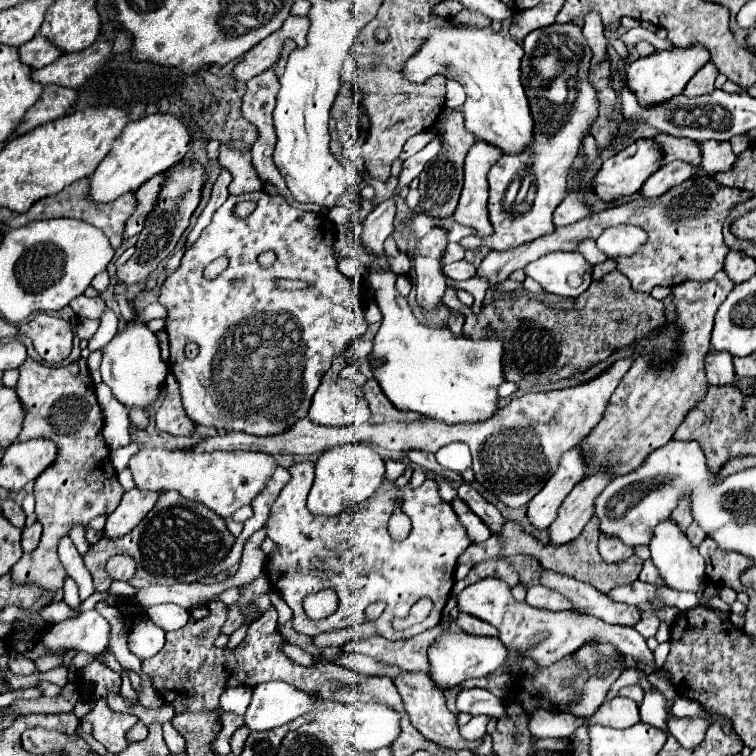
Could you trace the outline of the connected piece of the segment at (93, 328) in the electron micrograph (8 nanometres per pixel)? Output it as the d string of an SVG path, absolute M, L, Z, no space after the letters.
M81 318L77 324L77 336L81 340L89 340L99 328L99 320L89 320L89 318Z

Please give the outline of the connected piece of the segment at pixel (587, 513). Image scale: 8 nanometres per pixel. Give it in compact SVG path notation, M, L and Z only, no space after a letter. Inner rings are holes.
M593 472L593 476L583 478L573 492L565 498L565 504L559 508L555 522L549 526L551 530L551 544L565 544L575 540L583 526L593 518L593 500L605 490L613 476L609 472Z

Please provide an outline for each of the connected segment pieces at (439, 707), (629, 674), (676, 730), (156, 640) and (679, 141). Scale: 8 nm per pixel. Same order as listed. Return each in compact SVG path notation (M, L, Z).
M403 672L399 678L395 678L395 686L405 702L405 708L411 716L411 722L413 726L431 742L439 744L439 746L445 746L445 748L453 748L453 750L475 750L481 746L483 740L465 740L461 734L459 734L459 724L457 724L457 716L445 706L445 696L443 696L443 690L437 688L433 684L433 680L423 674L423 672Z
M629 668L629 670L627 670L625 674L621 674L621 678L619 678L619 680L613 684L611 692L607 694L607 700L609 700L609 698L613 698L613 696L615 696L615 692L617 692L617 690L619 690L623 684L637 684L637 682L639 682L639 678L637 678L635 670L633 670L633 668Z
M667 716L667 730L677 738L683 748L693 748L701 744L705 738L705 730L709 728L709 720L693 716L693 718L675 718Z
M143 618L141 622L133 625L128 636L128 648L135 656L153 656L162 649L165 644L165 630L151 622L149 618Z
M657 134L655 140L663 150L663 164L673 162L673 160L685 160L691 164L701 162L701 144L699 142L693 142L689 138L669 136L669 134Z

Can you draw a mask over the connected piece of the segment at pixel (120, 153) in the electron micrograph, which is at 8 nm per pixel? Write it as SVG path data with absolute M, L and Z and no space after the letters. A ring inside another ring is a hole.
M149 114L141 120L133 120L125 126L123 134L115 140L111 152L91 174L91 192L89 198L95 202L111 202L125 192L137 190L143 182L153 178L159 172L165 172L169 166L181 162L185 154L191 152L193 136L187 126L169 114Z

